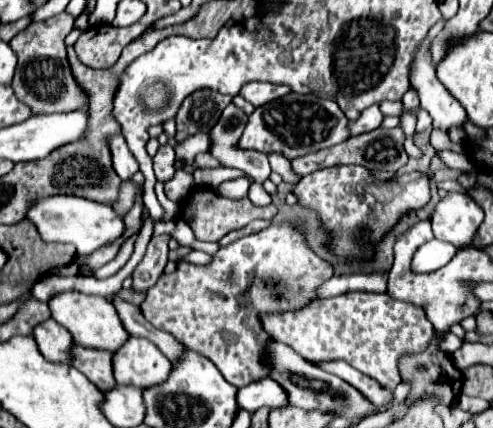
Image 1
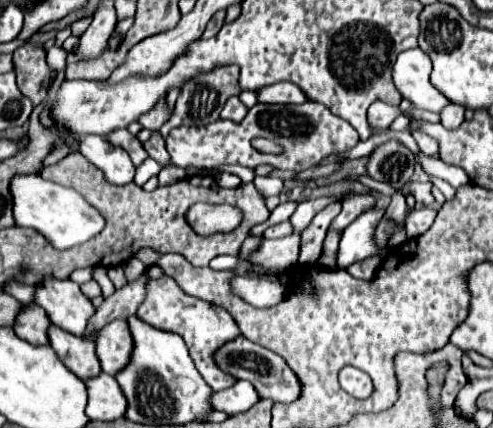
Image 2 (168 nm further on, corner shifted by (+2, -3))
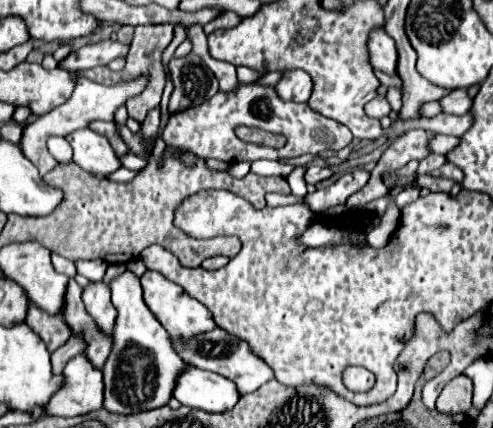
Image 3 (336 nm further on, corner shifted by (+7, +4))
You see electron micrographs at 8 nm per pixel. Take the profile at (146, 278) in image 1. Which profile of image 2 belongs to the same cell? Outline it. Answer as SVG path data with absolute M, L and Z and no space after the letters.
M146 273L142 275L142 279L128 283L126 287L114 291L114 295L106 297L104 303L100 307L96 307L94 315L88 321L88 329L86 329L86 339L92 341L92 337L110 321L114 319L128 319L130 315L136 313L136 309L140 307L144 295L146 295L146 283L148 277Z

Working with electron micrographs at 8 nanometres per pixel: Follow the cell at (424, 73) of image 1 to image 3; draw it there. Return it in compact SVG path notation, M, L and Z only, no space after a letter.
M385 30L371 32L369 54L375 70L381 70L389 76L397 74L397 46L395 46L395 40L385 34Z

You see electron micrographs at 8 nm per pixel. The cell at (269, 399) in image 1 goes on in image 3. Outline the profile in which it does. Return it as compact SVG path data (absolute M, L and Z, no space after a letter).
M187 368L173 392L173 398L183 406L205 412L227 412L237 404L239 396L233 380L199 368Z

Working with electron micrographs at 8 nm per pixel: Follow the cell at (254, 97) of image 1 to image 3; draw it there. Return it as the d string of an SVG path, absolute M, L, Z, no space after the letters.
M289 70L275 84L275 92L279 92L283 100L293 100L293 102L307 102L311 96L311 88L313 82L309 76L305 76L303 70Z

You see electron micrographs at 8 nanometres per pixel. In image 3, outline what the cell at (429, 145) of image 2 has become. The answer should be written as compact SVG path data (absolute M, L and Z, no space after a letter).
M433 134L431 140L429 140L429 148L431 148L431 152L435 152L435 154L445 154L445 152L449 152L449 148L451 148L453 142L457 142L453 136Z

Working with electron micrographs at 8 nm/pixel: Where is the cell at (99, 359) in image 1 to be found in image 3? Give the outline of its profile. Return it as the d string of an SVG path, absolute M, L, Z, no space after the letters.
M35 304L29 306L25 324L41 336L41 340L47 344L49 352L55 352L71 336L71 328L69 328L69 324L65 324L65 320L61 316L49 316L45 310L37 308Z

